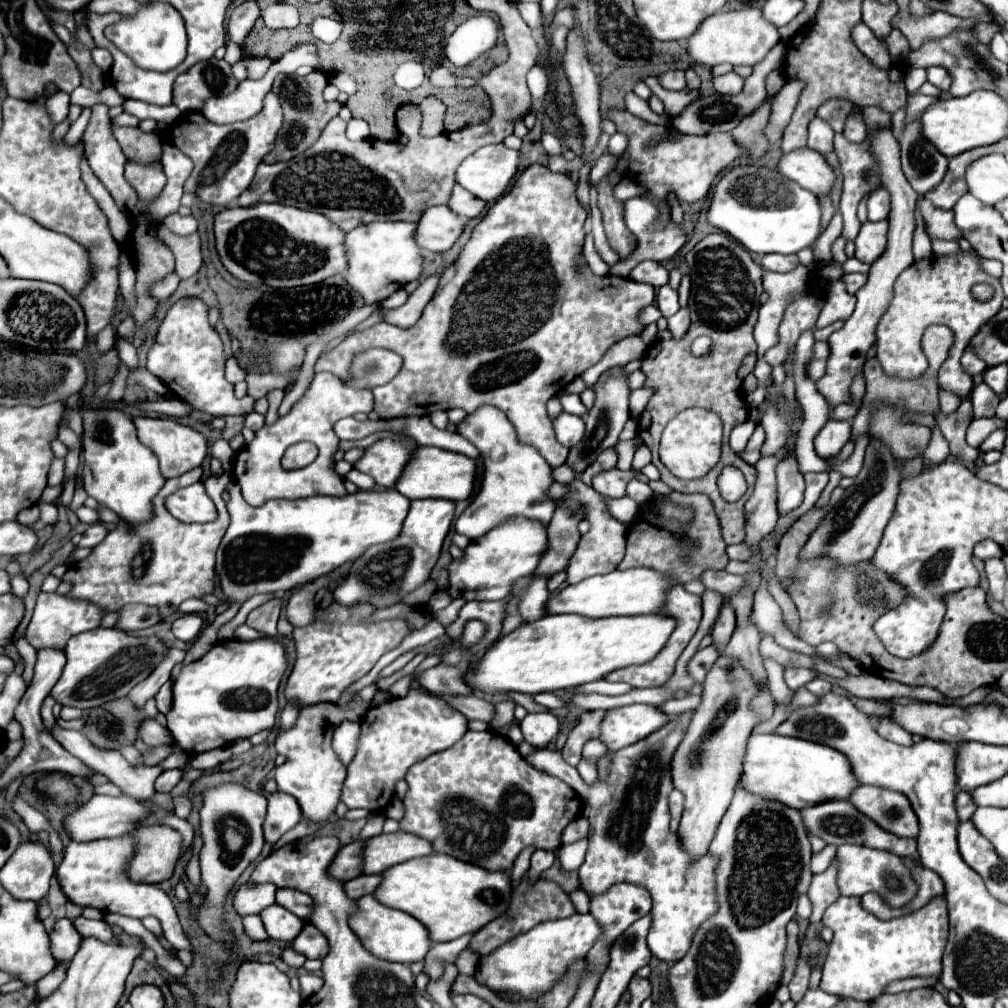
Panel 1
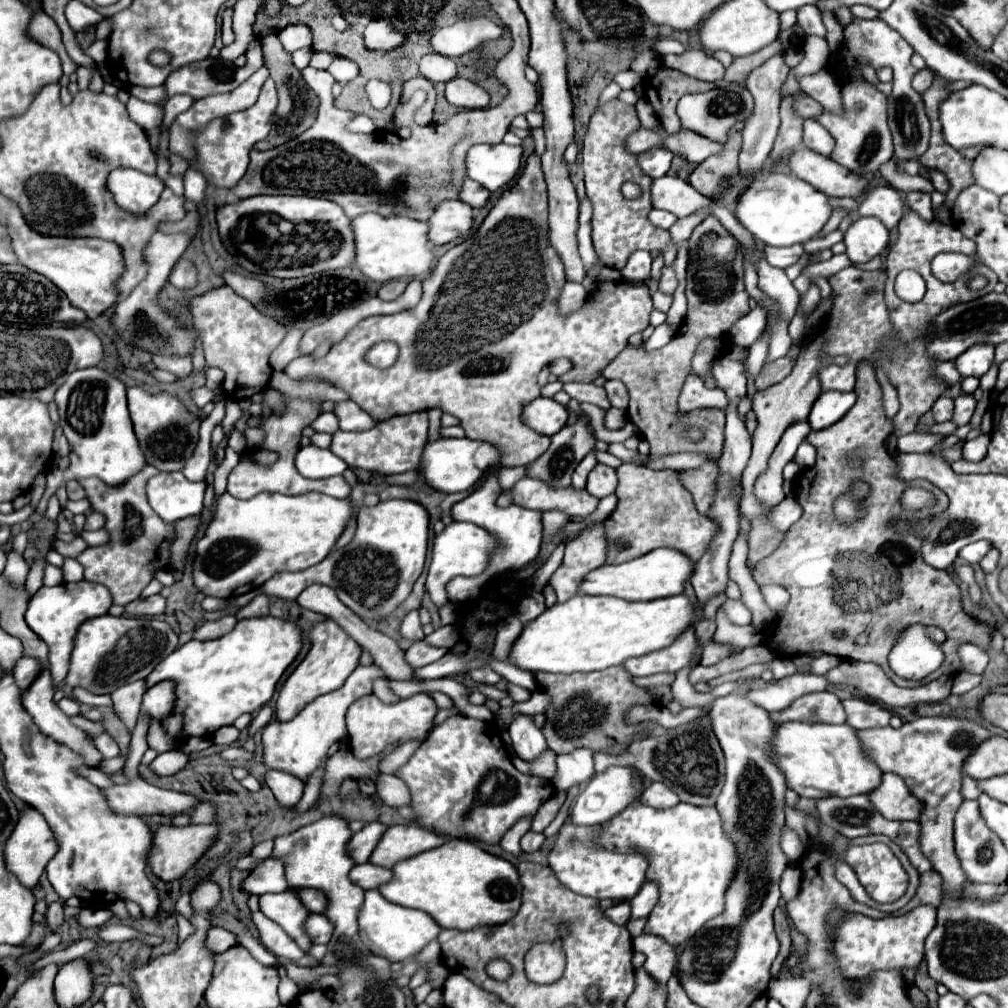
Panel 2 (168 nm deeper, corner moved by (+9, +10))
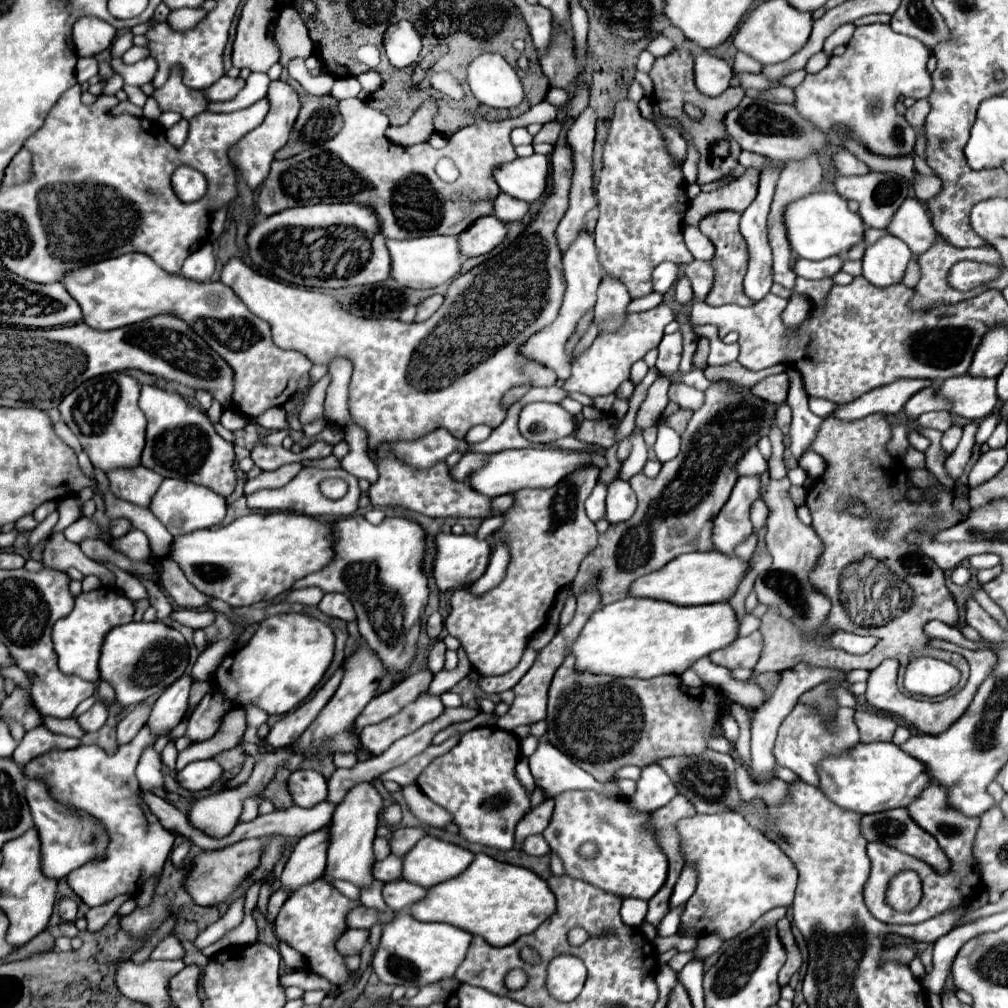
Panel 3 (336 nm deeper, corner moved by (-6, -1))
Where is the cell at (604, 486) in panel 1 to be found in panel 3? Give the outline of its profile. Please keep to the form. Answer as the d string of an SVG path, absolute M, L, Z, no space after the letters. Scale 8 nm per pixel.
M615 480L607 486L607 520L609 524L621 524L635 514L637 498L629 482Z

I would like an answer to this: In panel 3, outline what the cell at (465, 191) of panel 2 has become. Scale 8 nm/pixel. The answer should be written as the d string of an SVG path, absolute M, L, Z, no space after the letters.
M501 194L495 200L495 216L503 222L513 222L513 220L521 220L525 214L529 212L529 204L523 200L517 200L513 196Z

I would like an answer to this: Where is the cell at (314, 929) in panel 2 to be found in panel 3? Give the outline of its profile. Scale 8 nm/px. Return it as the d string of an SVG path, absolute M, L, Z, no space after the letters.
M347 930L339 942L337 942L337 952L343 956L353 956L353 954L361 954L363 946L367 944L371 932L369 930Z

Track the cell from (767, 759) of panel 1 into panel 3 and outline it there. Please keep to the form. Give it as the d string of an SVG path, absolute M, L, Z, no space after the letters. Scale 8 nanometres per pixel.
M893 742L857 744L849 754L825 758L819 766L819 776L821 792L829 800L845 810L853 810L859 814L905 808L915 798L919 798L919 792L923 792L923 788L931 784L931 776L923 762L909 756Z

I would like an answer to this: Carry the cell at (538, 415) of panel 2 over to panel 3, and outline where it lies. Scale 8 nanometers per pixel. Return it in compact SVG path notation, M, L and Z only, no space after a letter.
M533 402L523 406L519 416L519 432L525 440L545 444L573 434L575 416L563 410L559 404Z

